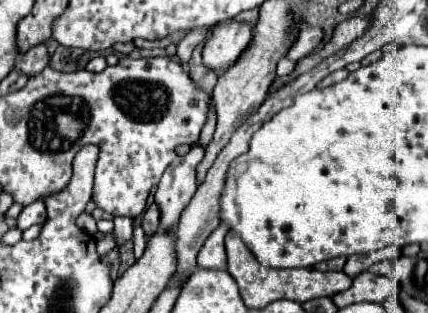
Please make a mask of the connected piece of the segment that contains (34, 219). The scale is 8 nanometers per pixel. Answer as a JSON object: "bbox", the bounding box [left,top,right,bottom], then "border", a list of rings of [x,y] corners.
{"bbox":[16,201,46,231],"border":[[[40,201],[40,203],[32,203],[32,205],[22,209],[22,213],[16,219],[16,227],[24,231],[24,229],[28,229],[32,225],[42,225],[42,221],[46,221],[46,207]]]}

